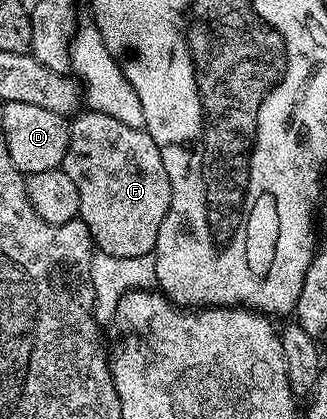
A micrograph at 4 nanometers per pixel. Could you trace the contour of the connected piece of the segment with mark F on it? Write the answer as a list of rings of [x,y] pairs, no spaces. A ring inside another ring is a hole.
[[[79,111],[70,125],[70,141],[60,168],[76,182],[80,194],[78,215],[88,226],[97,251],[116,258],[136,258],[153,253],[160,222],[164,222],[172,202],[172,190],[164,162],[160,162],[160,150],[156,150],[156,142],[152,142],[145,128],[124,126],[124,122],[116,122],[116,118],[108,118],[108,114]]]

